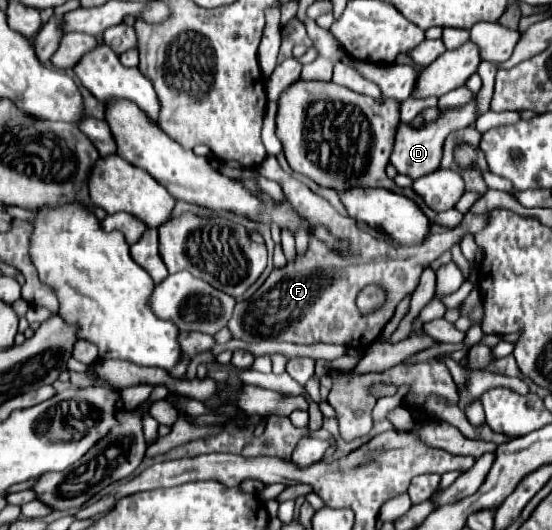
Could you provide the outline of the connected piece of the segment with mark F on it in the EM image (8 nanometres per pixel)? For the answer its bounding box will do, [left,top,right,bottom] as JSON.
[228,156,488,348]

